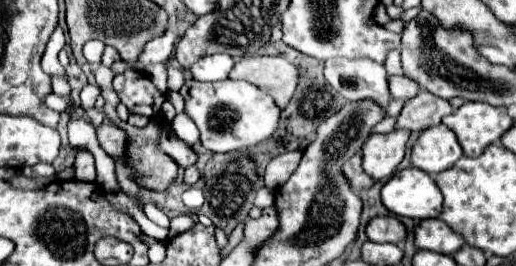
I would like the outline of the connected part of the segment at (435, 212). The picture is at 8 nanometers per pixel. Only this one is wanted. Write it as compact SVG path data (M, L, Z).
M416 167L396 173L382 187L380 195L388 211L416 221L438 217L443 205L442 193L434 185L434 179Z

